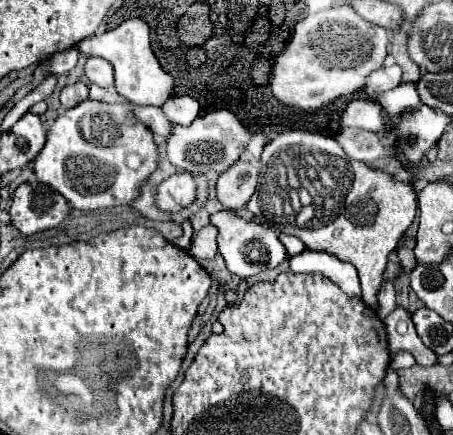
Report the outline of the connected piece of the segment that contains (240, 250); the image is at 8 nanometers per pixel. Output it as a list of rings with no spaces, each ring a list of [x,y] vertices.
[[[219,210],[219,212],[211,214],[211,224],[215,224],[219,230],[219,234],[217,234],[219,254],[225,258],[229,272],[237,274],[239,278],[259,276],[261,272],[277,268],[281,262],[287,260],[285,246],[279,242],[277,234],[271,226],[241,218],[235,210]]]

